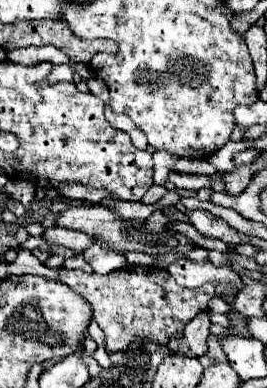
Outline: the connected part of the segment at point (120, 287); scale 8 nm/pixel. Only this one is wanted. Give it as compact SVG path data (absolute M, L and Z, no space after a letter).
M123 267L111 275L89 275L85 271L57 269L59 281L75 289L93 307L93 319L105 331L107 353L125 351L133 337L151 339L159 345L167 345L171 335L183 331L183 327L201 311L207 311L207 301L217 295L215 285L207 283L197 289L185 289L171 279L165 269L155 267Z

